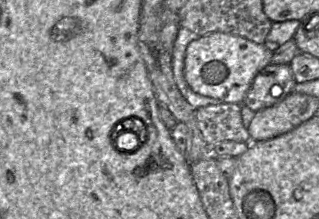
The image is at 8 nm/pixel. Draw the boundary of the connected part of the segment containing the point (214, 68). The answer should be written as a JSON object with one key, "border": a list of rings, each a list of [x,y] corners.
{"border":[[[213,32],[191,41],[186,49],[184,76],[196,93],[226,103],[243,104],[256,75],[271,64],[273,50],[242,36]]]}

